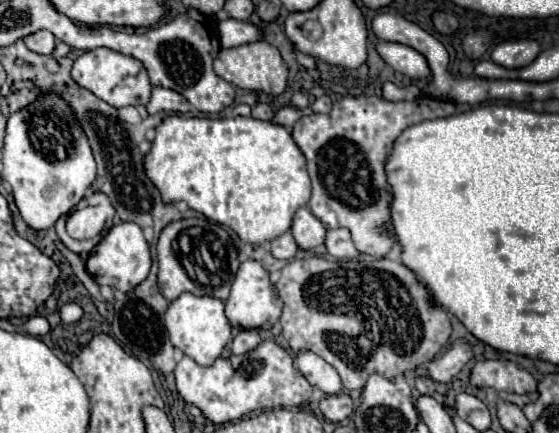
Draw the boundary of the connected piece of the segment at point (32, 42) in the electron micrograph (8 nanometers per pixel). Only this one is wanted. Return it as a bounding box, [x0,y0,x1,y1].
[23,30,55,56]

